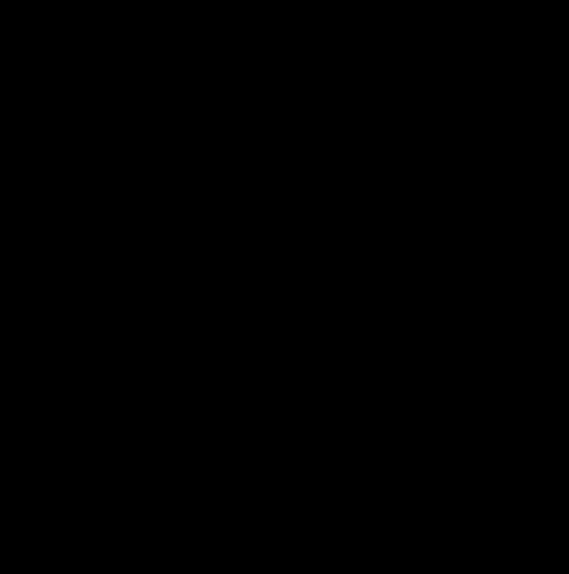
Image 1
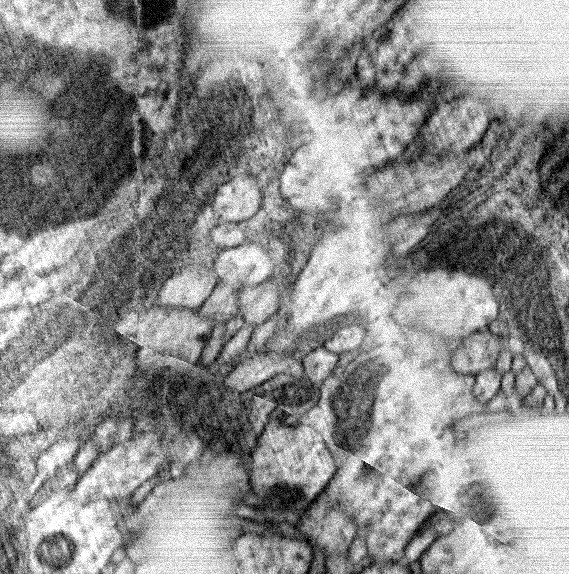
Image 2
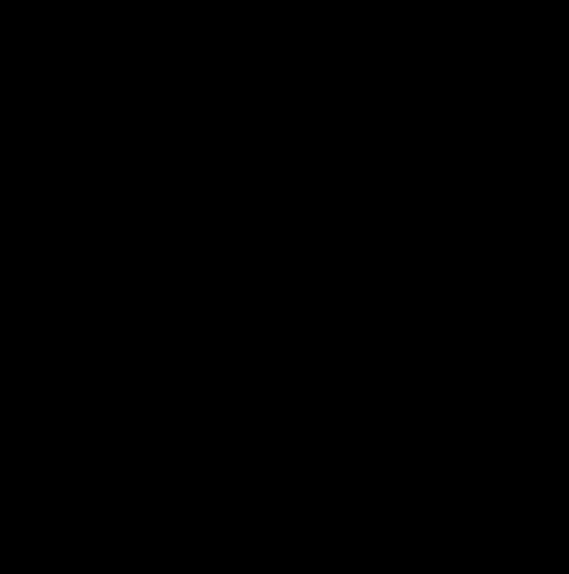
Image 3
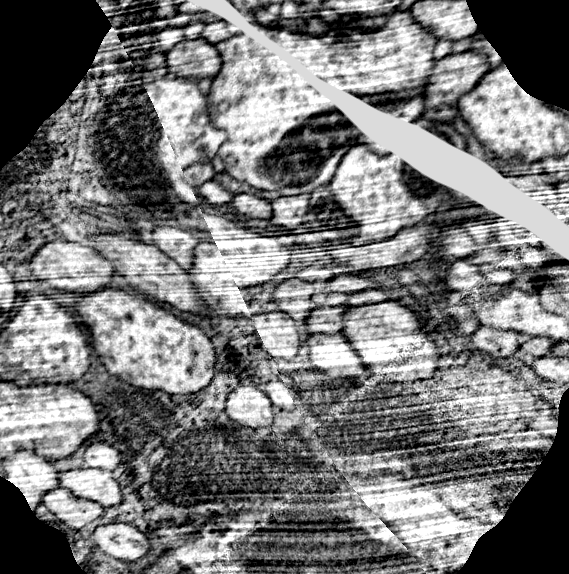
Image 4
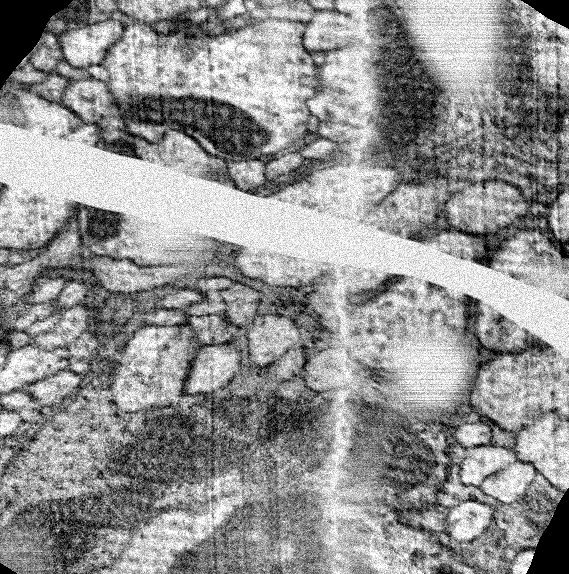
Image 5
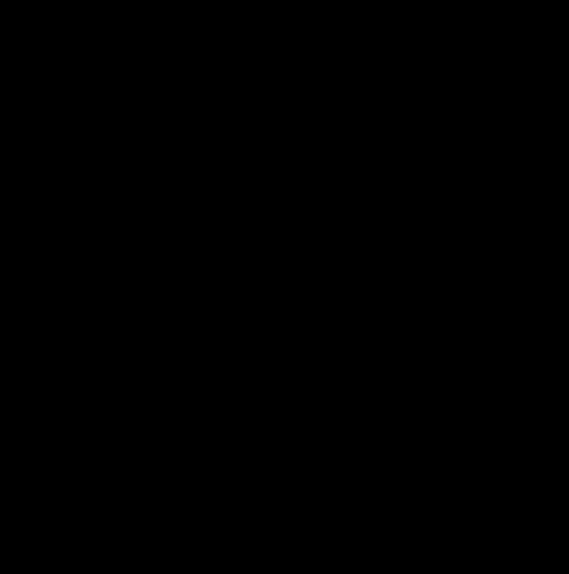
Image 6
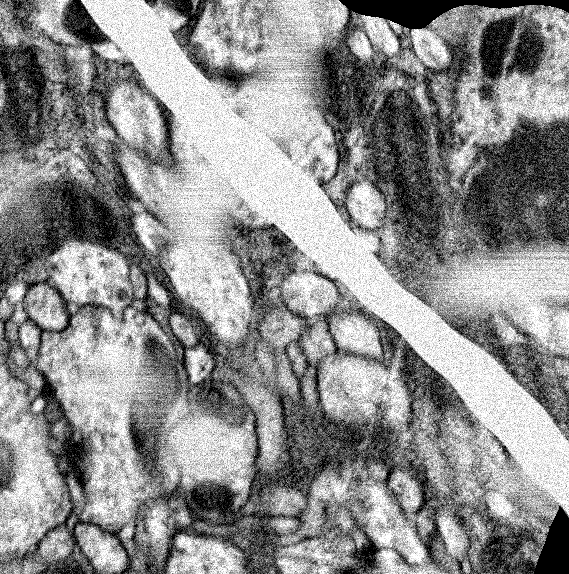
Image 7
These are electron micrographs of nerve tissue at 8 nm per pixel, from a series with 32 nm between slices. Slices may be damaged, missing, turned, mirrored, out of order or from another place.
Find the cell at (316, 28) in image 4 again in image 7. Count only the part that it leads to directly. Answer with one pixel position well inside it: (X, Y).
(60, 430)

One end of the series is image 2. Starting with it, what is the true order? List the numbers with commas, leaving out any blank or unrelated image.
2, 7, 4, 5

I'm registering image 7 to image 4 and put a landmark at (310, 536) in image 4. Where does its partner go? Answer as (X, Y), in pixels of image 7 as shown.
(496, 229)

